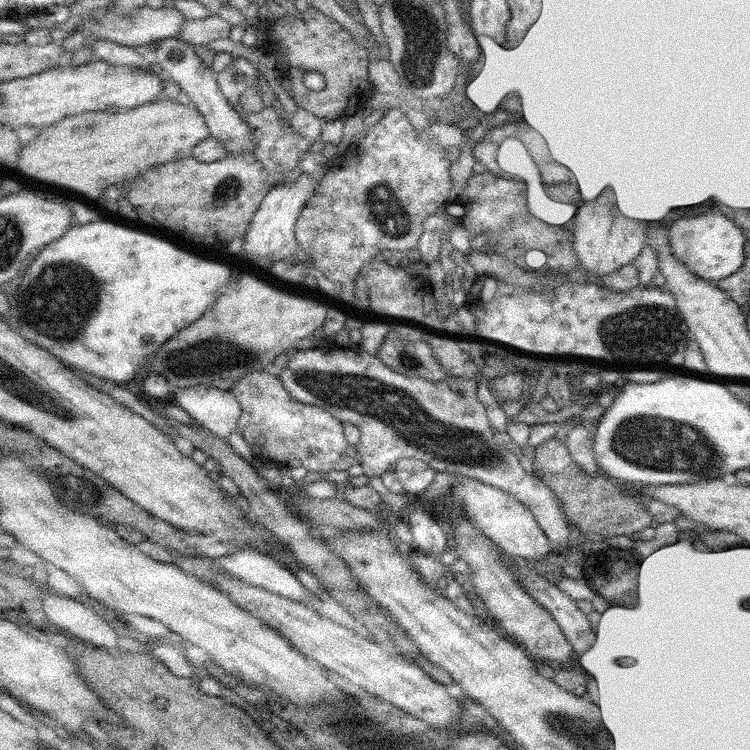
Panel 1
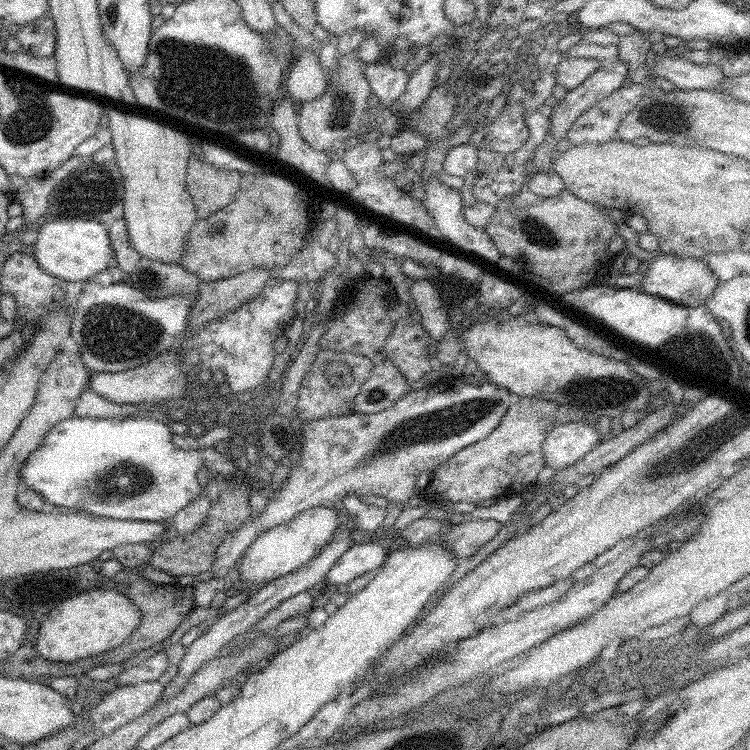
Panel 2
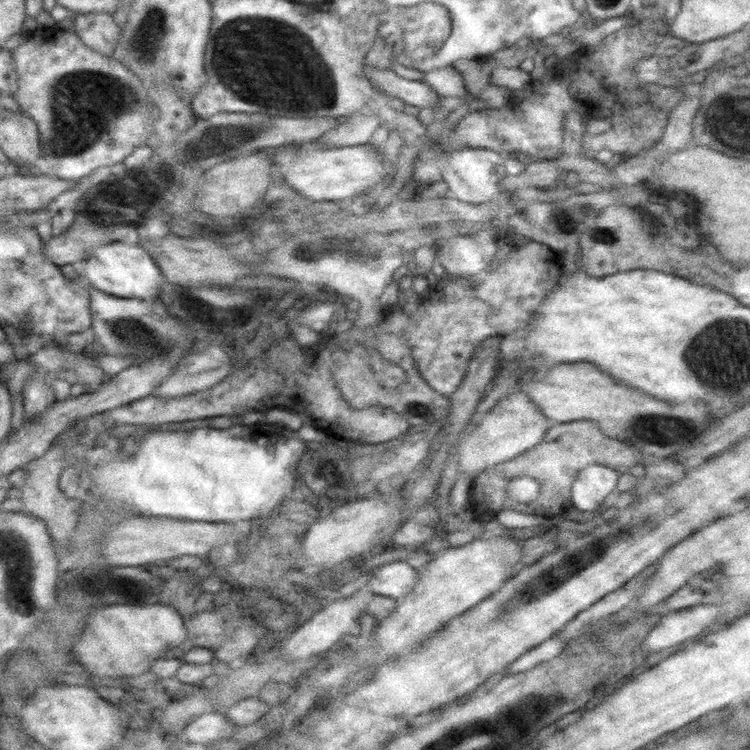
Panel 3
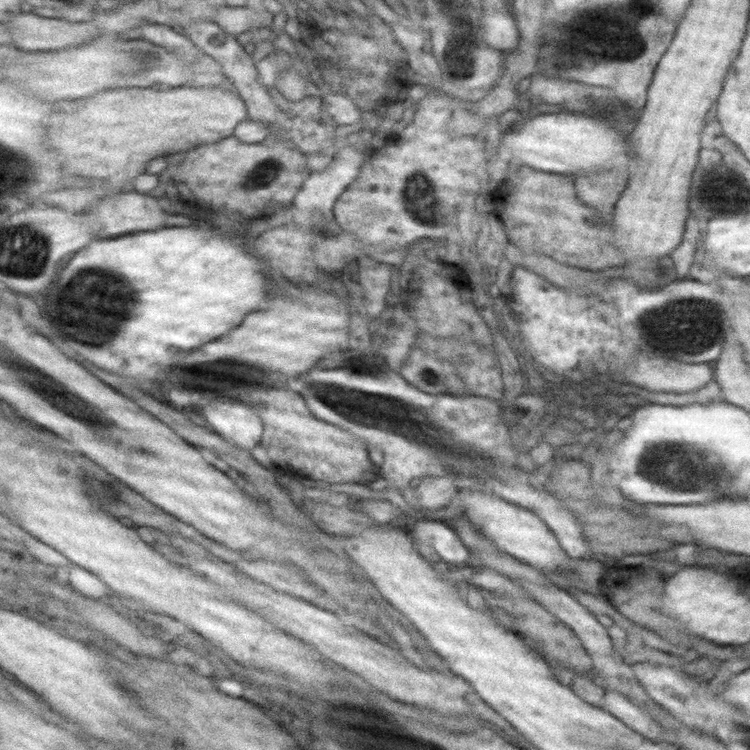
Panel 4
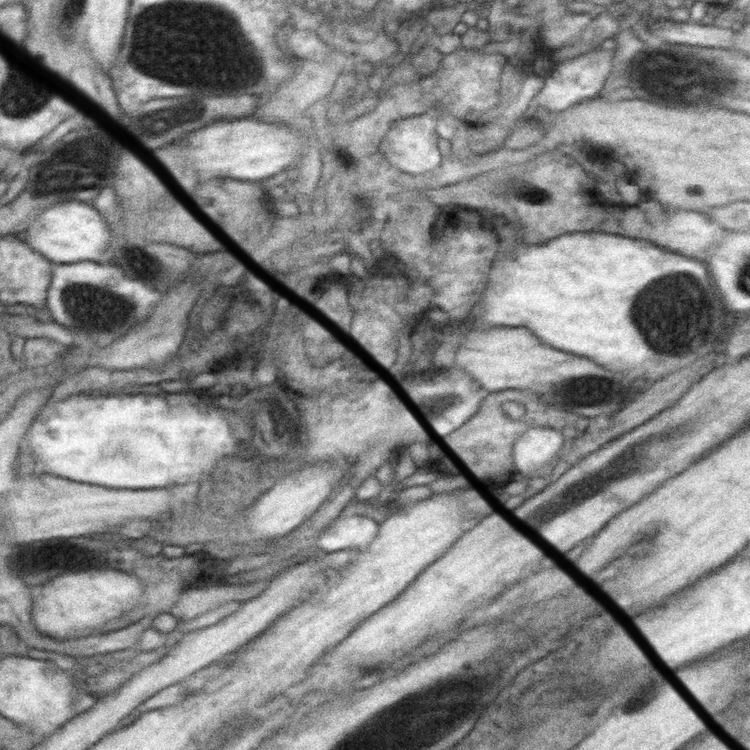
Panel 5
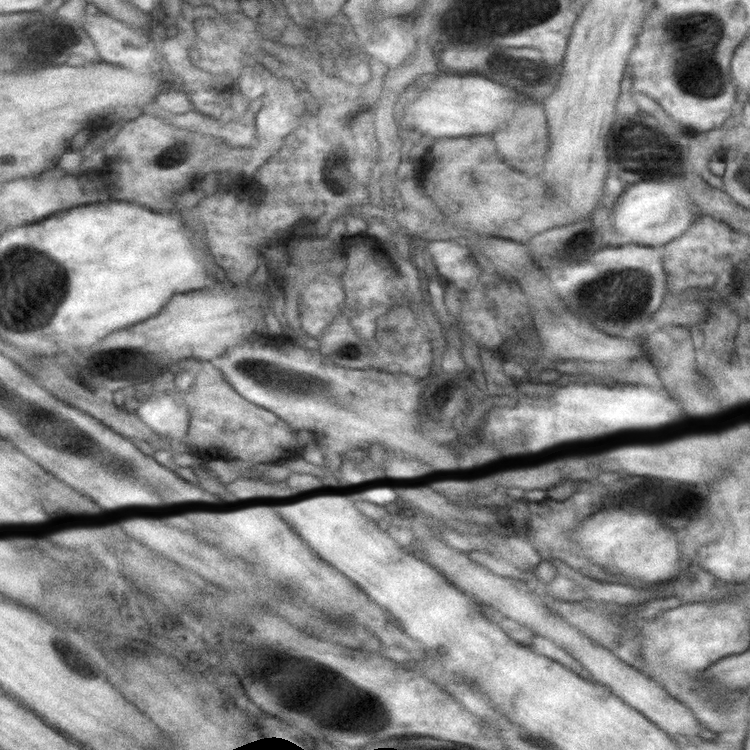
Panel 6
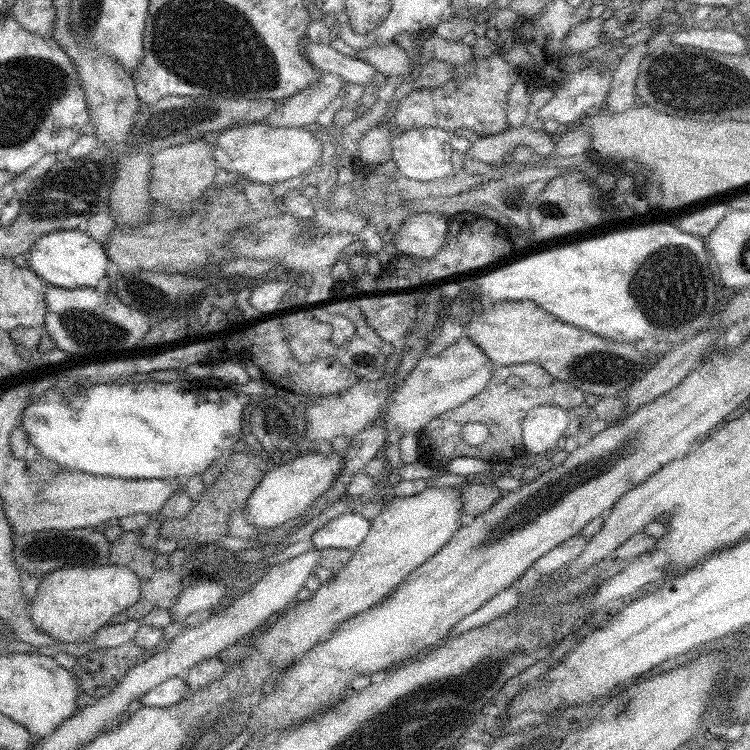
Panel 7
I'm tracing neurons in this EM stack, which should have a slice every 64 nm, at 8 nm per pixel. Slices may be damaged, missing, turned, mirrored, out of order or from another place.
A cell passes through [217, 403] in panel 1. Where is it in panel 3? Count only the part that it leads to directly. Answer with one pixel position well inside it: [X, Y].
[589, 486]

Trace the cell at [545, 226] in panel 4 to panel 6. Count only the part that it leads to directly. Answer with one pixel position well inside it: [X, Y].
[469, 181]

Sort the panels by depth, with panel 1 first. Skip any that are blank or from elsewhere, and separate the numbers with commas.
1, 4, 2, 6, 5, 7, 3

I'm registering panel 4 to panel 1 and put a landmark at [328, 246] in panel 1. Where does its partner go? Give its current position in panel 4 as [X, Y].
[367, 228]

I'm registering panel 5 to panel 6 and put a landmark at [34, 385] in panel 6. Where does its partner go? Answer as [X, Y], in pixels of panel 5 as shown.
[667, 409]

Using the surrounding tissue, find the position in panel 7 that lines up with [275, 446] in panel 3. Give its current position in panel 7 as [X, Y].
[225, 401]

